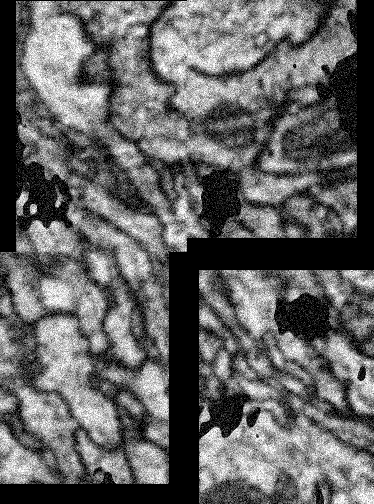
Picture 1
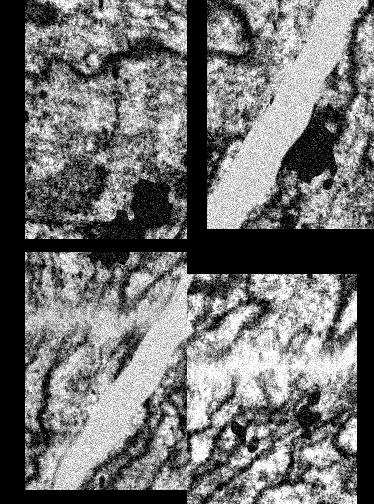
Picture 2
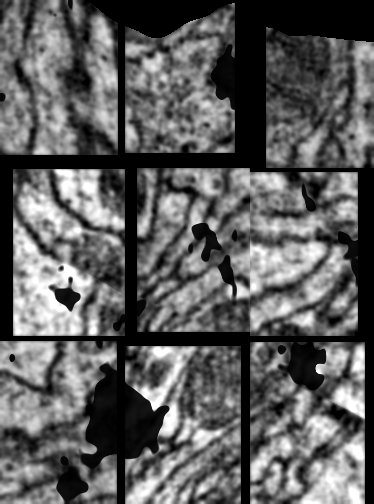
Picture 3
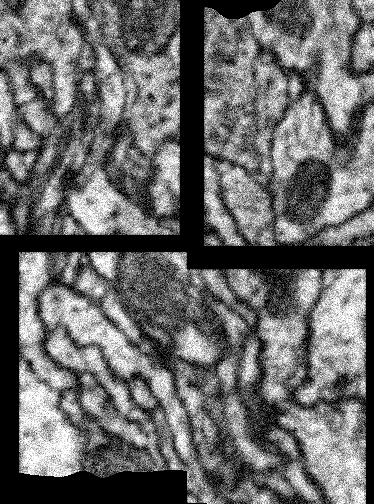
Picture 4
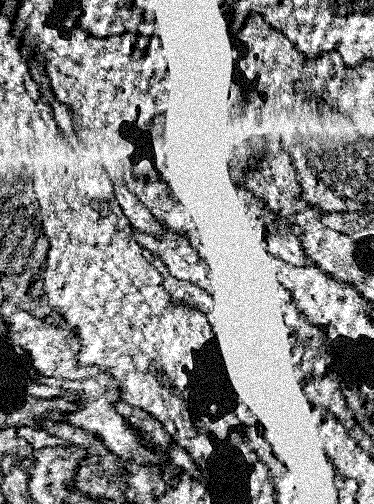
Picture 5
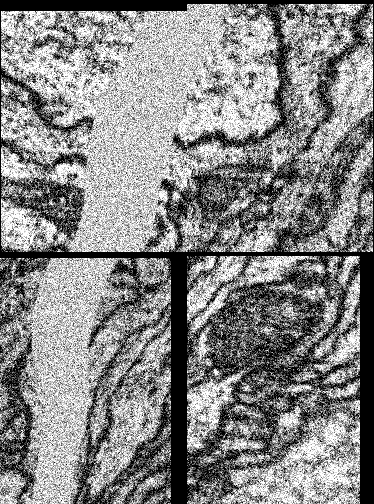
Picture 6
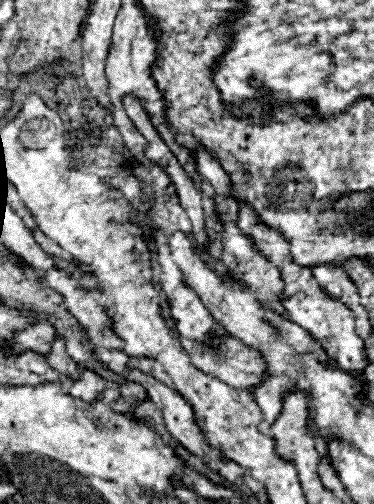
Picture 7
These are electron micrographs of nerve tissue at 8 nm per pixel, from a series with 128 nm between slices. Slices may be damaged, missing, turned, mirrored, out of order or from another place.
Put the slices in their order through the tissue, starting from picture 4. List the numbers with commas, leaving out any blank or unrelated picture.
4, 3, 6, 1, 7, 2, 5

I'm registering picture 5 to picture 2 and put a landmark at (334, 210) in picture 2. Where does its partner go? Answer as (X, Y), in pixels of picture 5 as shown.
(103, 239)

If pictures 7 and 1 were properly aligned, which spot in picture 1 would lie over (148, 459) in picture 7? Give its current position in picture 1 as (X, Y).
(312, 431)

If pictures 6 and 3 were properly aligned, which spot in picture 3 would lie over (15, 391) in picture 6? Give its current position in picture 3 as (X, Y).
(288, 150)

